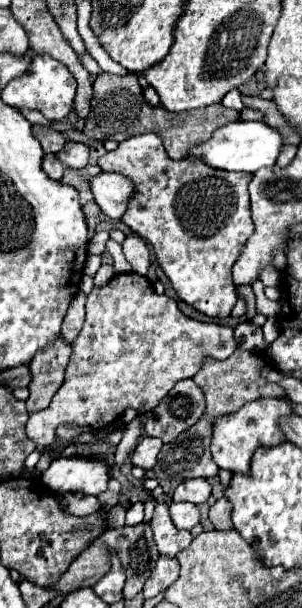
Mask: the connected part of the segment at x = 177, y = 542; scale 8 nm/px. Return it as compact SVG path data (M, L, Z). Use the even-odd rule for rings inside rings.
M156 503L150 527L154 531L154 541L158 545L160 555L176 557L176 553L184 551L192 543L190 531L180 531L174 527L166 503Z

